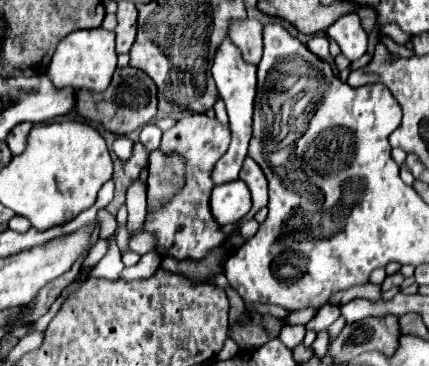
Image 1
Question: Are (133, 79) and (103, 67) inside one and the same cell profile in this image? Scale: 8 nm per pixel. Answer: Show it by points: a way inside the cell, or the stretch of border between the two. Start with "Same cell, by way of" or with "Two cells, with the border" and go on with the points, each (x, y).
Two cells, with the border (77, 90), (88, 89), (94, 92), (106, 91), (106, 88), (110, 86), (112, 76), (114, 75), (114, 72), (117, 70), (117, 68)

